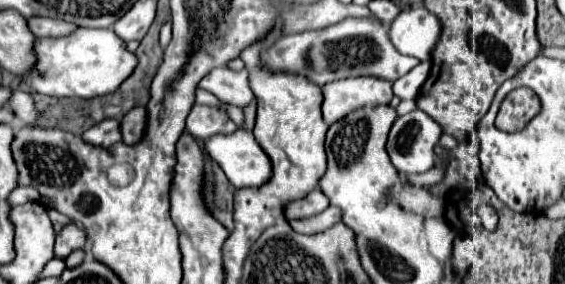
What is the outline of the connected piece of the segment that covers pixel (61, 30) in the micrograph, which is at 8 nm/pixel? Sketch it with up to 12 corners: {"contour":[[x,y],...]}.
{"contour":[[31,17],[35,37],[65,37],[77,29],[61,19]]}

